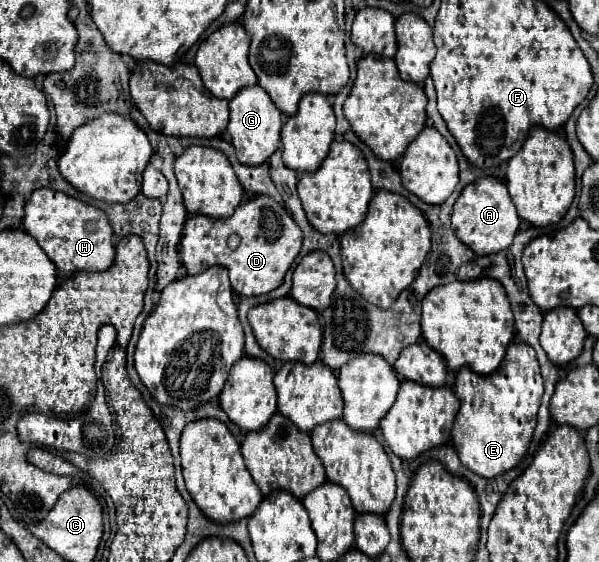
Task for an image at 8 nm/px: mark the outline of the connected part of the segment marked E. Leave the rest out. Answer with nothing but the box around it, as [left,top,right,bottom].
[453,341,543,479]

